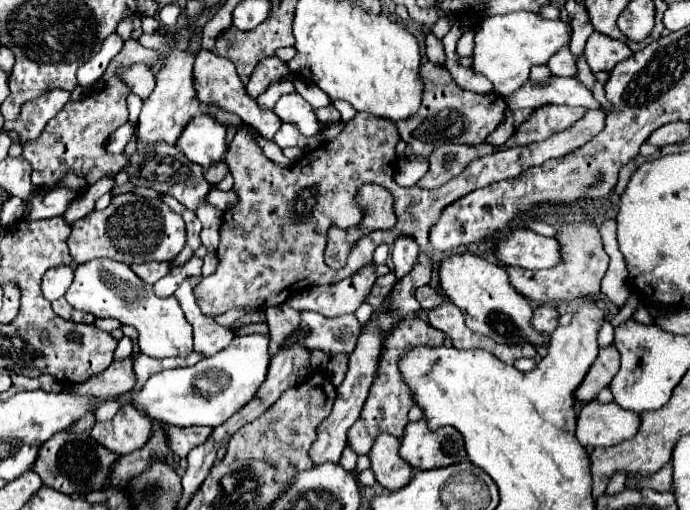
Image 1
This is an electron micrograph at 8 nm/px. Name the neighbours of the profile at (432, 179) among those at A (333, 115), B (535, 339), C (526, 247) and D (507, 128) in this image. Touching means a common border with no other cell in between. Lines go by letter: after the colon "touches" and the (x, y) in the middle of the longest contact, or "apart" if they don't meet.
A: apart
B: apart
C: apart
D: touches (491, 144)

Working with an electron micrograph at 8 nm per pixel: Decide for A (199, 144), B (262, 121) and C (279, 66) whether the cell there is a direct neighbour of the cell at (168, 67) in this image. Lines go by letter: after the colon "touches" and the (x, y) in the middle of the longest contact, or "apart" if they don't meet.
A: touches (184, 129)
B: touches (193, 81)
C: apart

